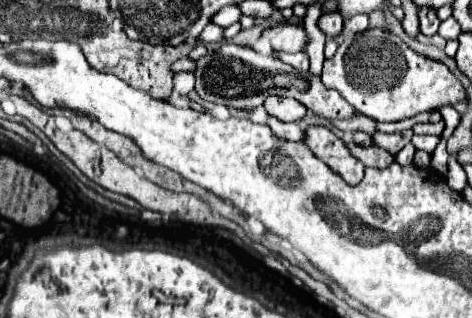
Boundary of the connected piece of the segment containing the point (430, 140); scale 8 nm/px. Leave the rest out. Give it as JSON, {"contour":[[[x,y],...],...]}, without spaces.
{"contour":[[[413,135],[411,143],[417,150],[424,150],[432,153],[440,141],[439,136],[434,135]]]}

